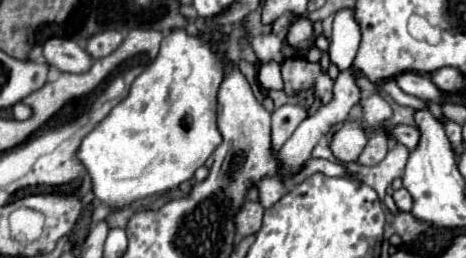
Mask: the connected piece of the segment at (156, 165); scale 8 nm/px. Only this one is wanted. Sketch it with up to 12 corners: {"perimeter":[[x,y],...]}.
{"perimeter":[[169,32],[79,144],[115,212],[223,142],[223,50]]}

